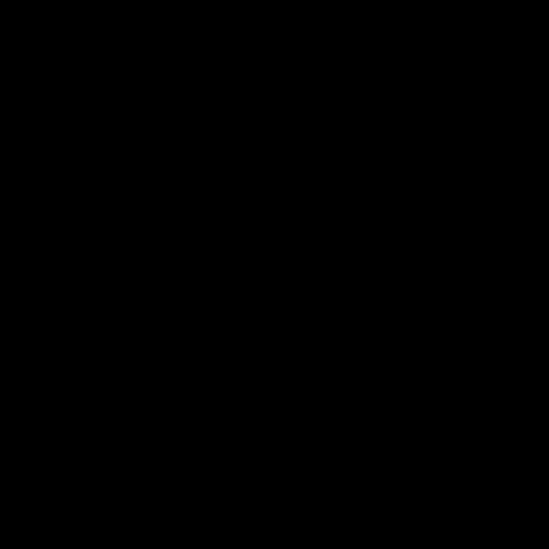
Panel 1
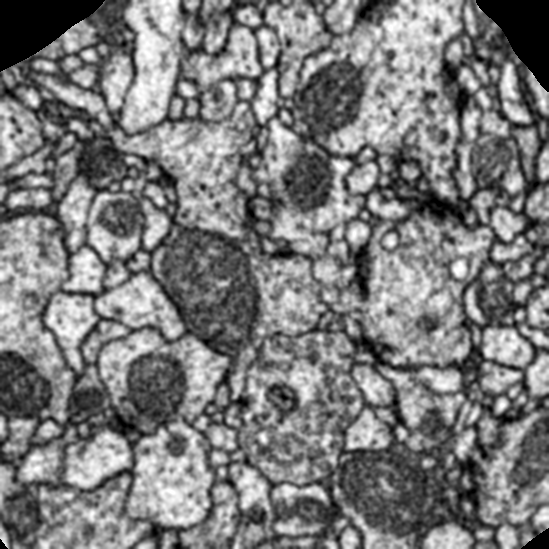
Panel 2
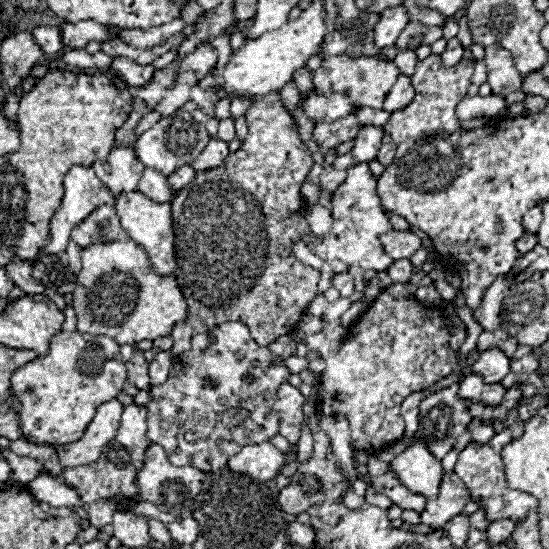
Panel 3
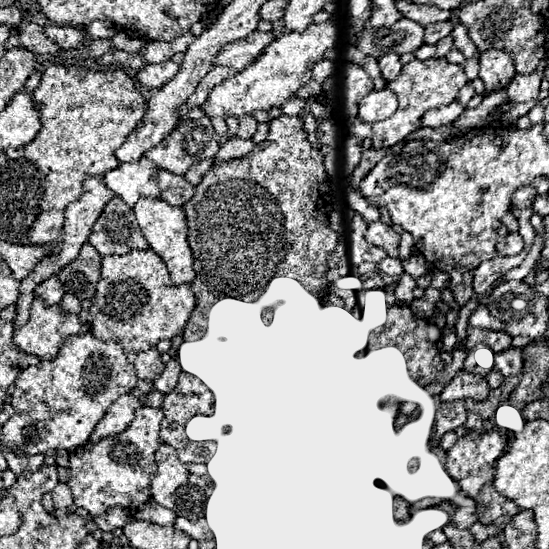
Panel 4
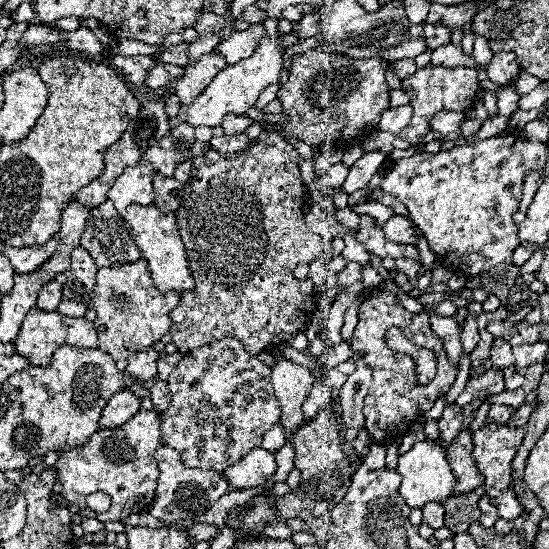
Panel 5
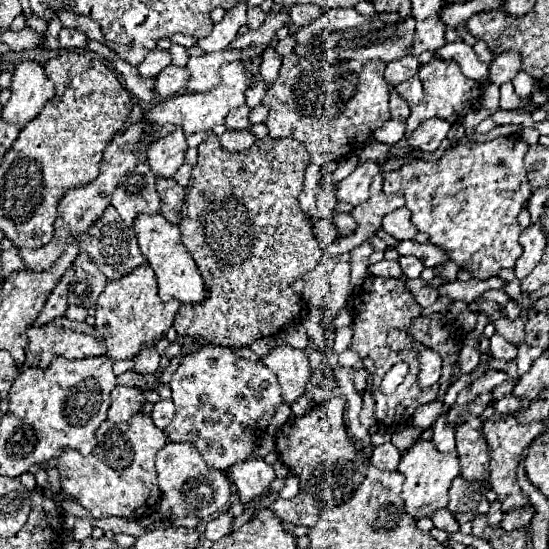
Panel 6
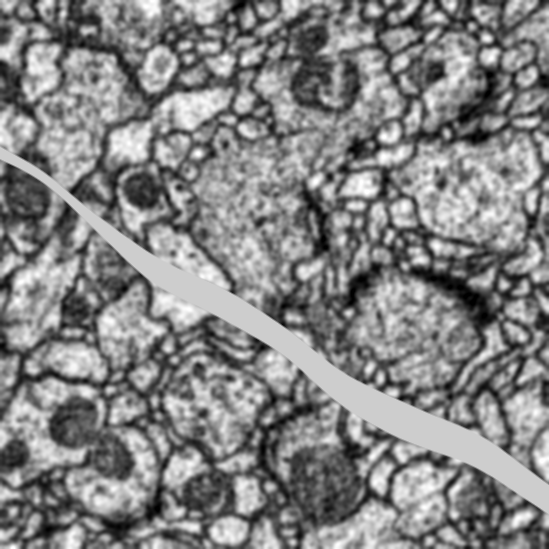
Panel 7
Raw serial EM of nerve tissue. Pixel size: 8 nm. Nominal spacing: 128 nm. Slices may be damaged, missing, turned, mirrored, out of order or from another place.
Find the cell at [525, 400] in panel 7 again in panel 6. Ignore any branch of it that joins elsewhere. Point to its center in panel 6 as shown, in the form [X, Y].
[507, 439]

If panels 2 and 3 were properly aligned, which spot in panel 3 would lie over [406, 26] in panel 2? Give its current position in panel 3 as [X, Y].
[528, 152]

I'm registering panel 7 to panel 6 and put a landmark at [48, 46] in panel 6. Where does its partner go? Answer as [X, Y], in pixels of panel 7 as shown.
[54, 36]

